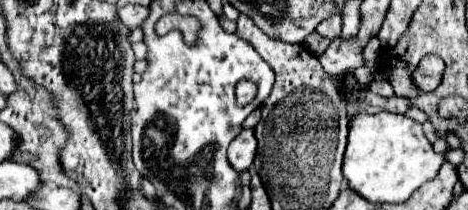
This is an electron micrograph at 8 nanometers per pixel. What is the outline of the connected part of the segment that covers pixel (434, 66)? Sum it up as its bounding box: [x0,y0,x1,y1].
[411,56,445,92]

